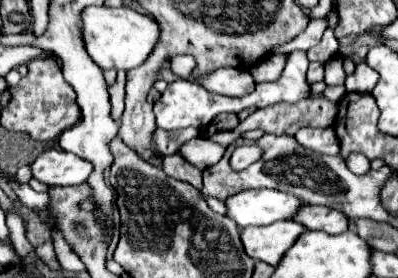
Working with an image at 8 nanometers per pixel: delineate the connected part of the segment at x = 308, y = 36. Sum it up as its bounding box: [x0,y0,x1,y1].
[269,18,327,56]

